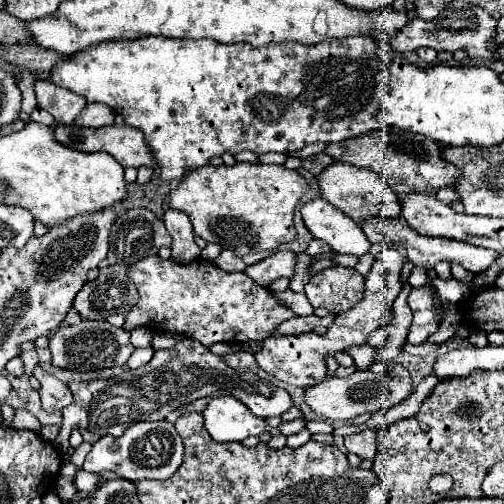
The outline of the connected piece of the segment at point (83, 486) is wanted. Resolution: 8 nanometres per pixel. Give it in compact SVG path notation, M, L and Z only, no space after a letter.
M81 468L76 473L74 484L78 491L94 492L98 480L97 474L89 473Z

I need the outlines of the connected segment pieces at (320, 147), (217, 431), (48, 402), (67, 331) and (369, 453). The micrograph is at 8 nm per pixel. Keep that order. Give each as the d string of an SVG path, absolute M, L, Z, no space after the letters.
M315 142L310 145L307 145L304 147L301 151L296 151L293 153L289 153L289 156L297 157L300 159L305 159L307 157L317 155L319 153L324 152L327 144L322 143L322 142Z
M231 395L211 399L203 411L203 417L207 433L217 443L243 441L249 435L261 435L263 432L269 432L272 436L280 434L278 428L265 425L263 419L255 417L247 405Z
M39 365L33 367L33 377L37 377L39 383L41 383L39 395L41 395L43 409L59 411L59 409L65 409L67 405L71 405L73 395L71 395L71 391L69 391L69 387L65 383L61 383L59 379L45 373Z
M81 321L79 325L59 327L49 339L51 365L71 371L99 371L109 367L123 367L131 357L133 349L135 347L129 341L129 333L125 329L109 325L107 321Z
M365 429L361 433L349 435L349 437L345 437L345 447L347 447L347 451L359 455L361 459L373 459L375 447L377 447L377 431Z

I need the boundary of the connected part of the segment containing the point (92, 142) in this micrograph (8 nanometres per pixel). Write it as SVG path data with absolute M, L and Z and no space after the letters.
M57 125L57 127L53 127L53 135L61 145L71 147L75 151L85 151L85 153L105 151L105 153L113 155L123 167L135 167L137 169L141 165L147 165L147 167L155 169L153 159L149 157L149 149L145 147L143 133L129 127L129 125L107 125L101 129L87 129L87 127L79 127L79 125Z

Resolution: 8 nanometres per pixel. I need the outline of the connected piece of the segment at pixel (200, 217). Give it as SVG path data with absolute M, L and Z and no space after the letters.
M205 165L191 171L177 189L171 189L169 205L191 217L195 235L223 249L233 249L237 257L245 257L249 253L277 249L297 239L293 213L305 191L309 191L307 181L285 165Z

